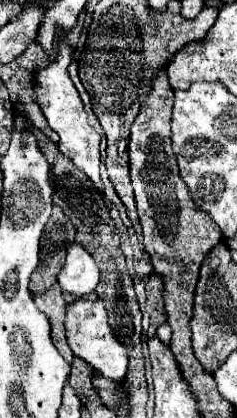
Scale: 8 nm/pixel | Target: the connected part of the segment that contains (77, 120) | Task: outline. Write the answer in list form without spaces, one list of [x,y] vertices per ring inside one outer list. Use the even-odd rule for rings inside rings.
[[[65,40],[59,42],[59,54],[57,60],[53,64],[49,64],[47,68],[43,68],[41,72],[35,74],[35,82],[37,82],[37,102],[49,122],[49,126],[59,134],[59,152],[69,158],[79,170],[83,170],[87,174],[87,178],[95,184],[95,188],[99,192],[103,192],[103,182],[99,176],[99,164],[101,164],[101,154],[99,154],[99,134],[89,126],[85,110],[83,110],[83,102],[67,74],[67,66],[71,62],[71,48],[67,46]]]

